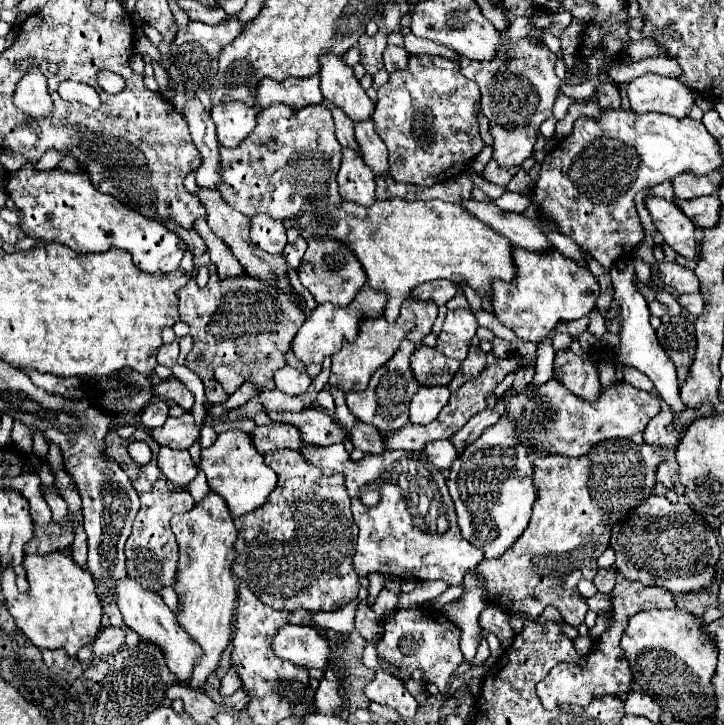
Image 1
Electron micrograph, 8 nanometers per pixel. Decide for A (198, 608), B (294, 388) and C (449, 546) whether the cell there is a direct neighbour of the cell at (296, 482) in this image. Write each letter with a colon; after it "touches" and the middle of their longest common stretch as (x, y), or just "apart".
A: touches (234, 550)
B: apart
C: touches (350, 504)

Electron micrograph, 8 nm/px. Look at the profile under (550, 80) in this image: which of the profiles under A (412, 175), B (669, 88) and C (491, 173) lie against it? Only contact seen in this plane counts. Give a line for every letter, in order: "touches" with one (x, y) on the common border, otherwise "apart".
A: touches (471, 80)
B: apart
C: touches (504, 166)

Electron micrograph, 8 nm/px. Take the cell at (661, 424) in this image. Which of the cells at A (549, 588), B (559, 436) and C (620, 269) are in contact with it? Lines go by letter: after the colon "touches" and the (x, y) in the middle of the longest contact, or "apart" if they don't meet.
A: touches (660, 445)
B: touches (653, 417)
C: touches (668, 407)

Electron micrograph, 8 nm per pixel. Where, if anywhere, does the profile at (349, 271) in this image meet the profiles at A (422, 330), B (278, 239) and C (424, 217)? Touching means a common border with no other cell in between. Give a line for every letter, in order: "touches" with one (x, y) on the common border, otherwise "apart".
A: apart
B: apart
C: touches (349, 250)

